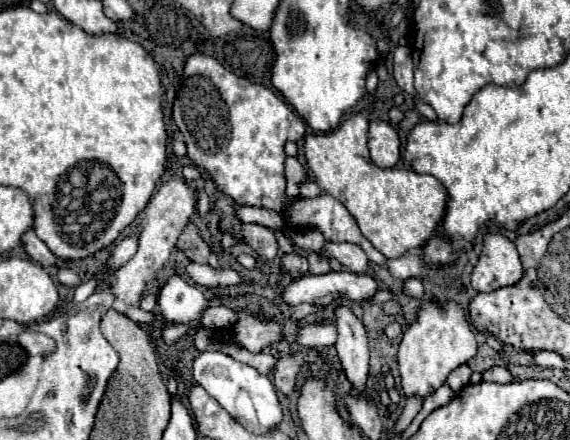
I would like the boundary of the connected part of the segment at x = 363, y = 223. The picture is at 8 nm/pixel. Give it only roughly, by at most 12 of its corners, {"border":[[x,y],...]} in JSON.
{"border":[[356,113],[302,153],[388,259],[438,227],[446,189],[432,175],[380,169]]}

